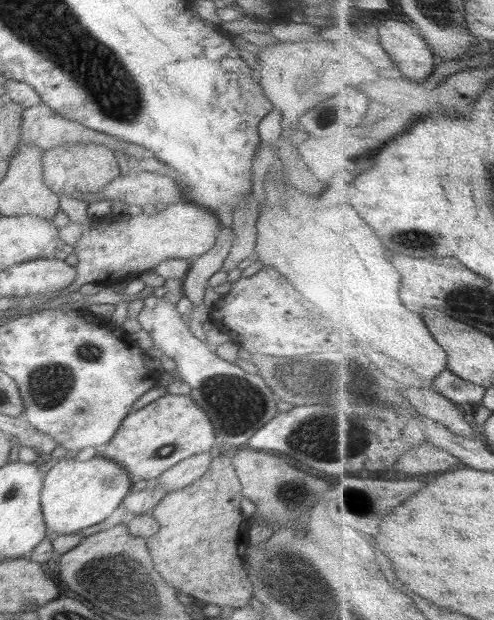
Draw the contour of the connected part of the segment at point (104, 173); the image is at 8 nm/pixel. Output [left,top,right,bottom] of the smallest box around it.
[43,143,120,195]

